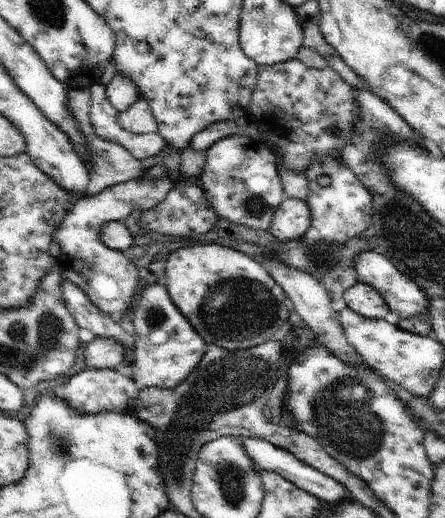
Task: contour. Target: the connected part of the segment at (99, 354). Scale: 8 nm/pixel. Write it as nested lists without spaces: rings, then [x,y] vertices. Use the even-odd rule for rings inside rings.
[[[95,337],[86,345],[83,358],[91,369],[115,369],[124,360],[124,348],[116,340]]]

